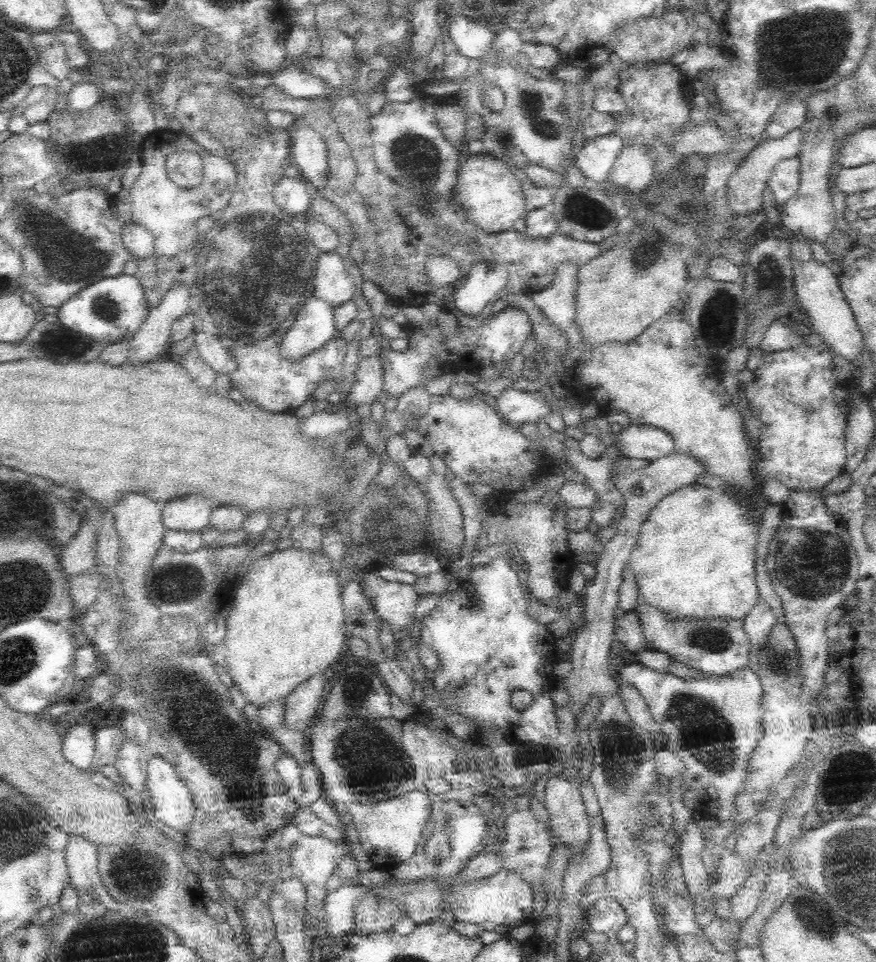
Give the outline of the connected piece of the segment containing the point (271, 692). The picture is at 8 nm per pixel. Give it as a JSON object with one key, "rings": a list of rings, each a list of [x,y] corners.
{"rings":[[[298,547],[276,549],[272,553],[268,553],[253,562],[249,562],[240,575],[230,602],[226,605],[224,617],[225,636],[222,638],[220,644],[214,645],[212,654],[208,655],[214,661],[215,665],[220,665],[225,668],[231,676],[233,684],[238,687],[236,691],[242,693],[248,703],[254,704],[254,706],[258,708],[260,705],[285,699],[290,696],[304,680],[308,680],[308,678],[312,678],[312,676],[316,676],[317,674],[322,675],[325,670],[331,668],[331,665],[338,660],[341,651],[345,649],[344,640],[346,640],[346,637],[349,637],[347,627],[345,626],[344,609],[342,609],[338,574],[332,569],[330,557],[328,557],[326,553],[320,553],[320,551],[308,551]]]}

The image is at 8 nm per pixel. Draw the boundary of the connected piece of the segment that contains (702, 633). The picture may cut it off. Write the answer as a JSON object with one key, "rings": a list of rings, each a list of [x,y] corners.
{"rings":[[[642,598],[637,600],[634,610],[638,613],[650,651],[670,654],[676,662],[684,662],[686,666],[714,674],[714,677],[724,677],[747,666],[751,646],[741,620],[672,618]]]}

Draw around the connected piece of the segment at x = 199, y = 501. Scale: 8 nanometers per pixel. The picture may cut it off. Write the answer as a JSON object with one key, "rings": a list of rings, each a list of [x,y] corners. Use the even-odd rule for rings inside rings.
{"rings":[[[186,496],[180,500],[165,502],[162,507],[162,522],[166,530],[200,533],[209,526],[212,501],[200,496]]]}

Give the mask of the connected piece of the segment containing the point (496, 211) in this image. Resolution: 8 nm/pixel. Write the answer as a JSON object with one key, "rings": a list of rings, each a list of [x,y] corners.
{"rings":[[[472,154],[458,171],[454,200],[465,210],[468,219],[485,233],[510,230],[518,218],[524,218],[525,194],[523,187],[510,171],[505,159],[490,154]]]}

